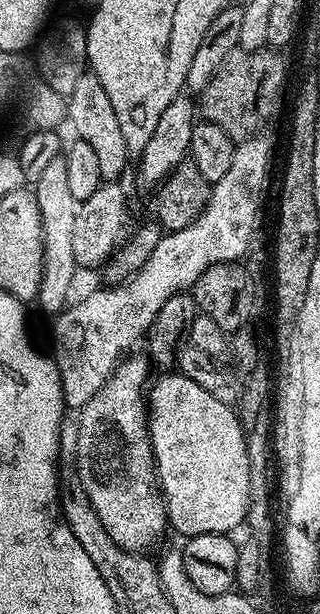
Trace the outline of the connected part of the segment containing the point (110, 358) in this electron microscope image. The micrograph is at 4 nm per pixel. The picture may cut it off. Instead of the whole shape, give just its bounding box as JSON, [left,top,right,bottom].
[52,136,270,406]

